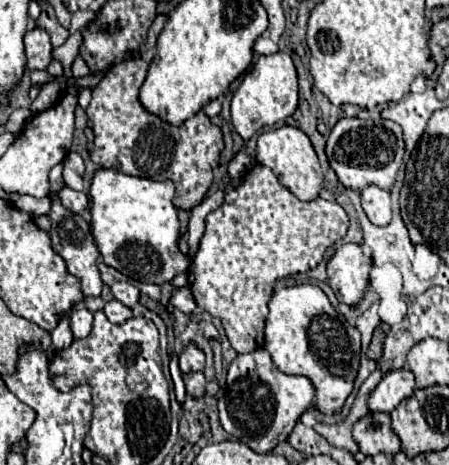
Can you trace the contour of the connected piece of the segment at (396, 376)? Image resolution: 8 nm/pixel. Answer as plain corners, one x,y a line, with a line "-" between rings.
409,369
389,371
381,379
381,383
373,389
369,397
369,409
391,413
397,407
397,403
413,395
413,391
415,391
415,377

